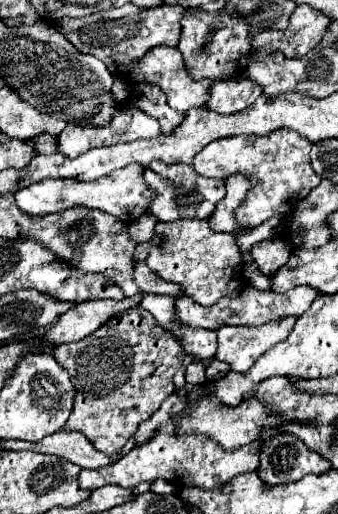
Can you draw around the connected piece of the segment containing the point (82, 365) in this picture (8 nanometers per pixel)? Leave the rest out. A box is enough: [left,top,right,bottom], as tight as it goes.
[53,306,187,455]

